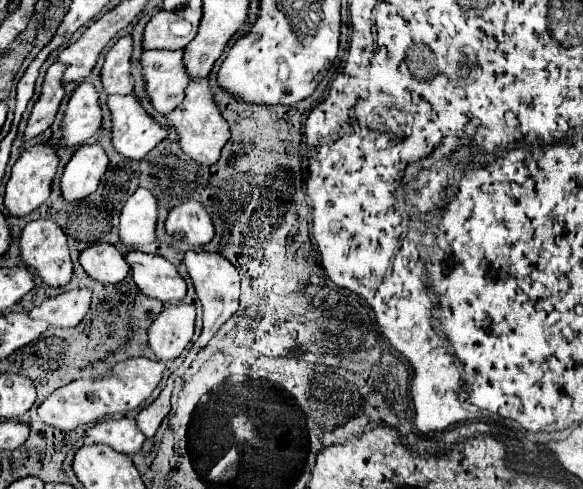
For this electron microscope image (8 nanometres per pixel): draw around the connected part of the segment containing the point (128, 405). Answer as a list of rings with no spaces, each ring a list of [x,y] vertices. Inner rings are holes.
[[[130,358],[126,362],[118,362],[112,368],[112,374],[108,378],[74,380],[66,386],[54,390],[38,406],[38,416],[42,418],[42,422],[68,432],[68,430],[74,430],[84,424],[94,424],[112,414],[124,414],[128,410],[138,408],[152,394],[152,390],[162,380],[162,372],[164,372],[164,362],[160,362],[160,360]]]

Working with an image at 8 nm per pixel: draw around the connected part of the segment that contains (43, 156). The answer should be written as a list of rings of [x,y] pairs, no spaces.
[[[30,146],[22,152],[22,156],[18,158],[18,162],[12,166],[12,174],[10,180],[6,182],[6,194],[4,194],[4,206],[8,208],[8,212],[12,216],[28,216],[30,212],[34,212],[42,202],[46,202],[46,198],[50,196],[50,186],[54,180],[58,168],[58,156],[54,154],[54,150],[50,146]]]

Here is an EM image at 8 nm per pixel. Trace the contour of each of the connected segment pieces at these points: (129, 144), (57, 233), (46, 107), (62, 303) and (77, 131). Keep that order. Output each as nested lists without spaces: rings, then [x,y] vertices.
[[[134,94],[110,96],[108,108],[112,114],[112,146],[118,154],[130,160],[142,160],[160,140],[166,130],[150,118],[138,104]]]
[[[52,220],[28,222],[20,234],[20,258],[26,268],[34,270],[46,286],[64,286],[72,278],[72,262],[66,246],[66,234]]]
[[[54,62],[48,68],[44,84],[42,84],[42,94],[36,100],[36,104],[32,108],[32,114],[28,118],[28,124],[26,124],[24,142],[28,142],[28,140],[36,138],[38,134],[42,134],[54,122],[58,106],[60,106],[60,102],[64,98],[62,72],[64,72],[64,64],[60,64],[60,62]]]
[[[88,288],[70,290],[44,300],[30,312],[30,316],[36,320],[46,320],[50,326],[74,328],[90,310],[90,296],[92,294]]]
[[[82,82],[70,96],[62,118],[62,140],[60,146],[82,146],[90,136],[96,134],[102,122],[98,106],[98,92],[90,82]]]

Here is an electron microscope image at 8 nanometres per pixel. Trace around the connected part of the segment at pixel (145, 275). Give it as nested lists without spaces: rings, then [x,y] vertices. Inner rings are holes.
[[[140,250],[128,252],[124,258],[132,270],[134,284],[142,294],[162,302],[178,302],[186,296],[186,282],[166,258]]]

